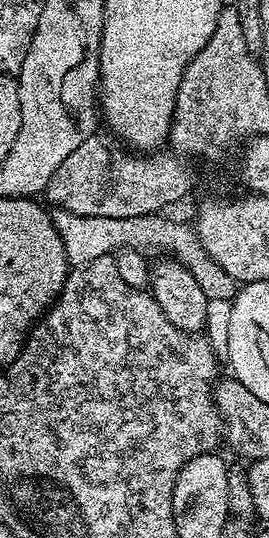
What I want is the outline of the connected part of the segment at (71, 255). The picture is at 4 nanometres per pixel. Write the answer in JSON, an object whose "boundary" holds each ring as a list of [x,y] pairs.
{"boundary":[[[58,211],[53,214],[53,219],[71,266],[92,263],[92,259],[108,257],[122,249],[143,253],[150,259],[158,259],[165,255],[192,271],[196,283],[200,283],[204,295],[211,303],[233,302],[240,288],[239,282],[234,281],[232,275],[228,275],[228,271],[224,271],[224,267],[220,267],[220,263],[216,263],[216,259],[208,255],[208,251],[204,251],[197,232],[191,226],[189,229],[188,226],[166,216],[170,215],[149,213],[132,219],[104,219],[96,215],[76,215]]]}

